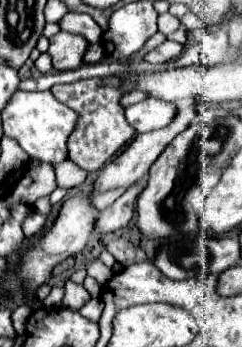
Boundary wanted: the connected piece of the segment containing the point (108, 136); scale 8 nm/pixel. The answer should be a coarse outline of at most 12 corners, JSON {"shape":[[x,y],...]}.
{"shape":[[130,72],[56,84],[78,112],[68,160],[100,170],[136,130],[120,98]]}

